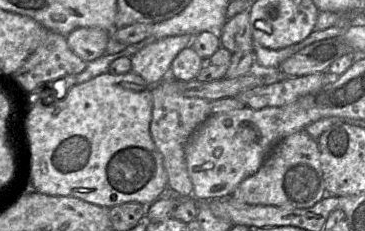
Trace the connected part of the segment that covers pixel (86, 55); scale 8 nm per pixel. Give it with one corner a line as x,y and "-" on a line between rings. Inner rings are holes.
79,27
69,33
70,49
86,62
91,62
106,53
111,38
110,31
97,27

